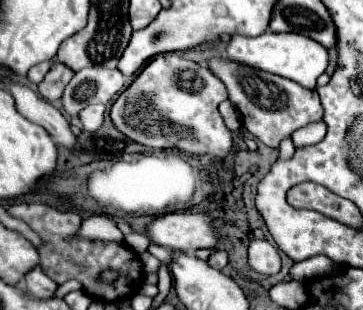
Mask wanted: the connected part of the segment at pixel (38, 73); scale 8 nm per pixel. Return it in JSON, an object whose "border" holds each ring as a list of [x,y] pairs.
{"border":[[[44,62],[44,64],[36,64],[36,66],[32,66],[32,70],[28,72],[28,78],[30,78],[34,84],[42,82],[42,78],[44,78],[46,72],[50,70],[50,66],[52,66],[52,62]]]}

